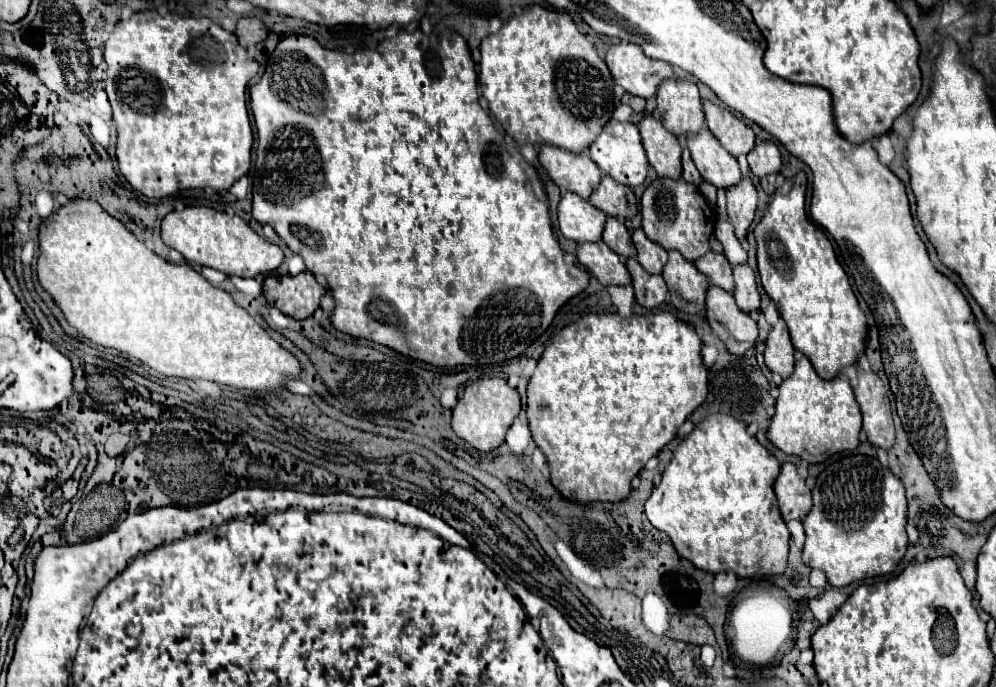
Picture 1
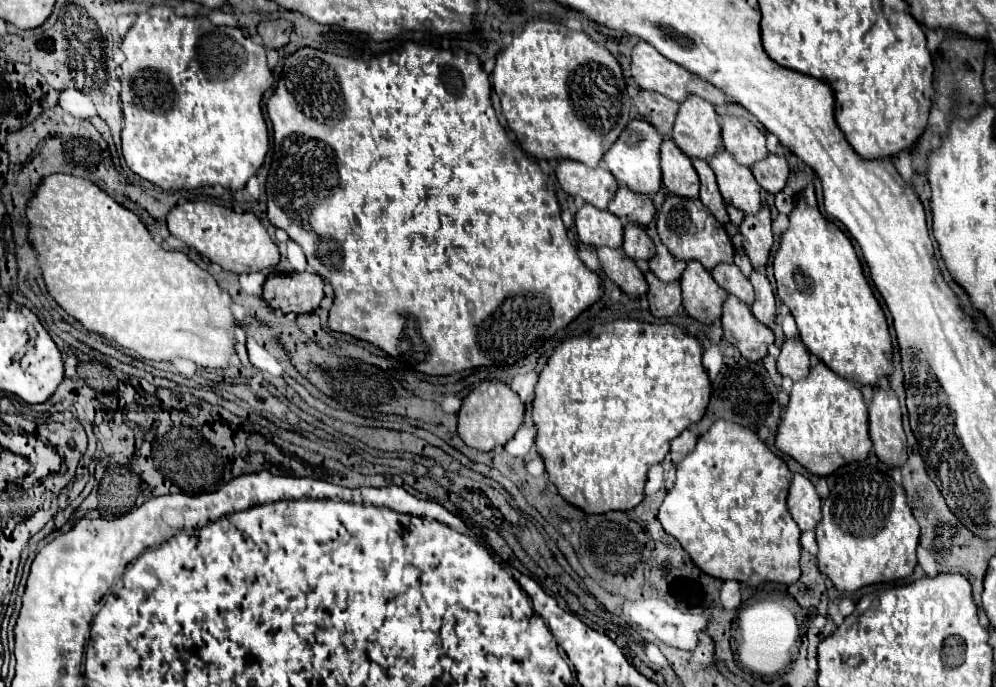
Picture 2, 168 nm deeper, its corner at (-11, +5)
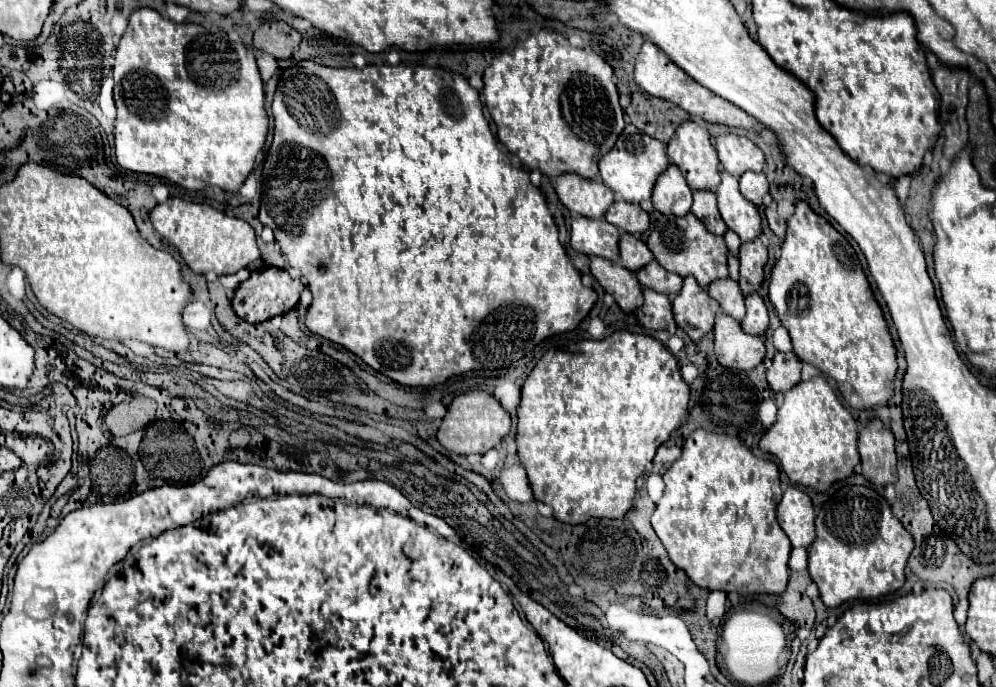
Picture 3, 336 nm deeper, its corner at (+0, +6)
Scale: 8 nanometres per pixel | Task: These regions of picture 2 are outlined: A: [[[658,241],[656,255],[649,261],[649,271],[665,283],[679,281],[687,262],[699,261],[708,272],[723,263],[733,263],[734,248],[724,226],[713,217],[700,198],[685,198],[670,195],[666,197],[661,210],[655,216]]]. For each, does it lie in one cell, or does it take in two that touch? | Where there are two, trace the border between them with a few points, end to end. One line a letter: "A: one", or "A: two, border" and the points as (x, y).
A: two, border (658, 241), (674, 256), (686, 262)

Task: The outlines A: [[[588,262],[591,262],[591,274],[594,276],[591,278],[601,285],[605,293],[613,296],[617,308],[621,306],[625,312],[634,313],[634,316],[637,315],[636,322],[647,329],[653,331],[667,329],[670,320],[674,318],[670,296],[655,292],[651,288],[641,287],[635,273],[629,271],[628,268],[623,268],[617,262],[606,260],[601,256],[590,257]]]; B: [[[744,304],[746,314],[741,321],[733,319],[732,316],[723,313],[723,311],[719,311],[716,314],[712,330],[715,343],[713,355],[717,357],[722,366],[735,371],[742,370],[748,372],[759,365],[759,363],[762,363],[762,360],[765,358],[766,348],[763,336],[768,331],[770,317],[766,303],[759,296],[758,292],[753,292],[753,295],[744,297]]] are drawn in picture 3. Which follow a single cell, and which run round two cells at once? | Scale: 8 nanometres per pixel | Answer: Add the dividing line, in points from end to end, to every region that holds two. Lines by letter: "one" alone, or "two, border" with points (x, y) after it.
A: two, border (642, 287), (643, 303), (633, 312)
B: two, border (740, 321), (740, 326), (747, 333), (762, 337)

